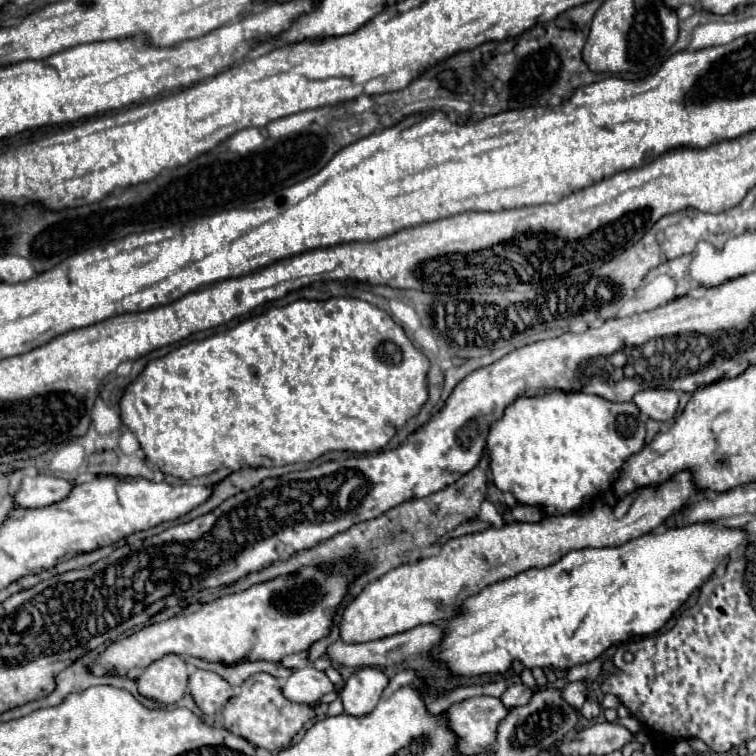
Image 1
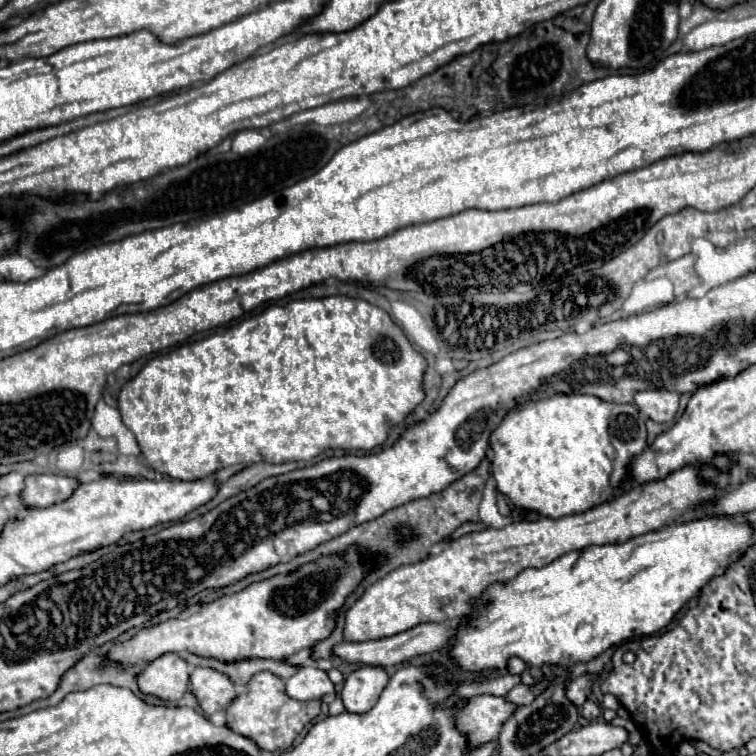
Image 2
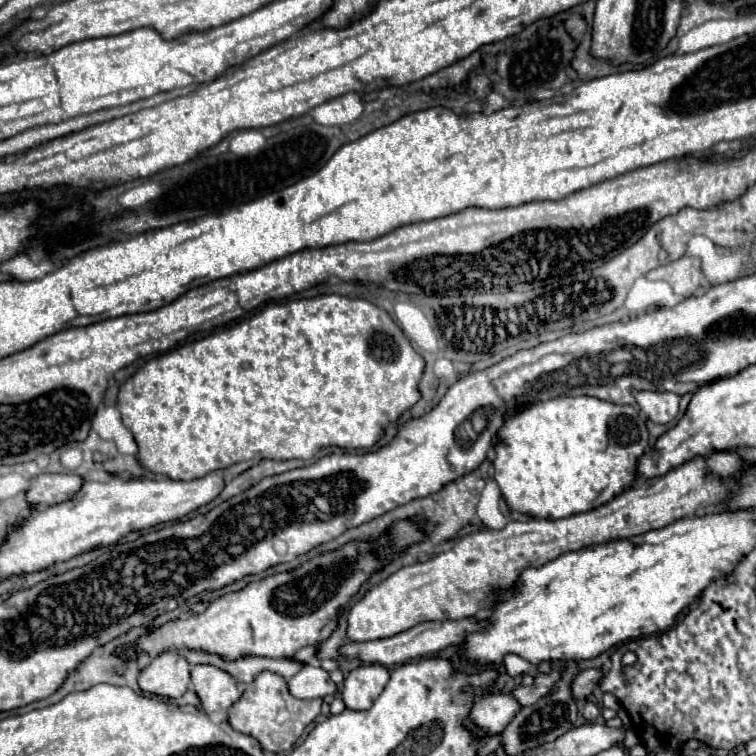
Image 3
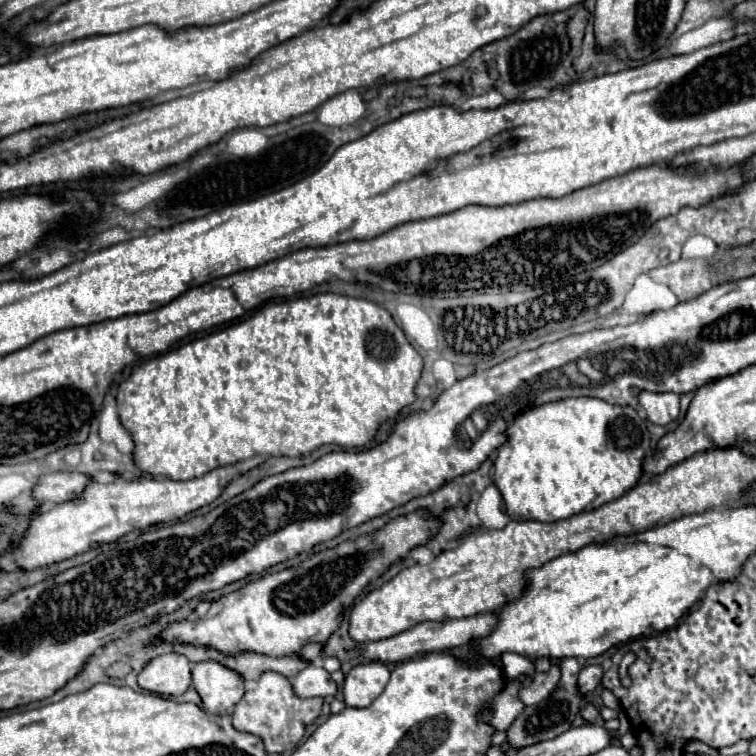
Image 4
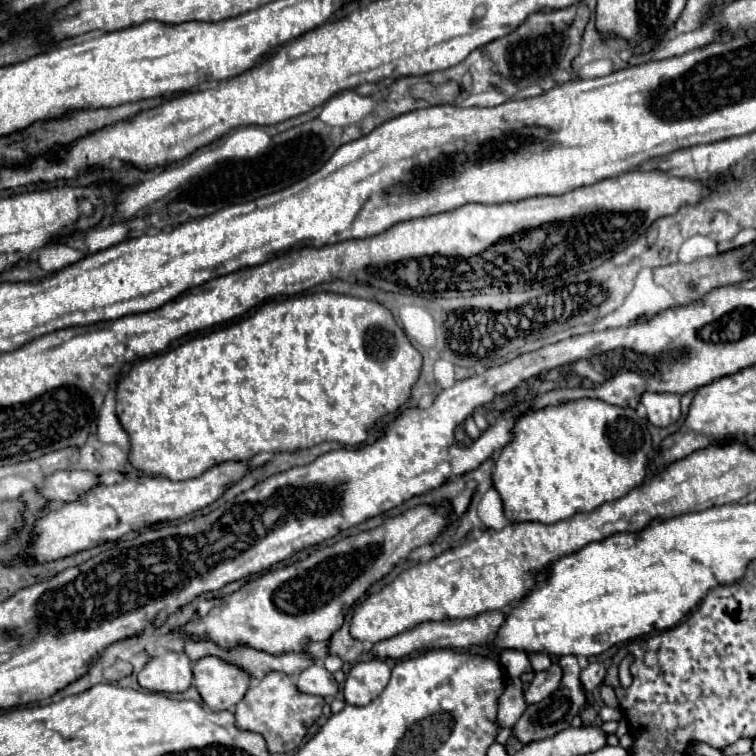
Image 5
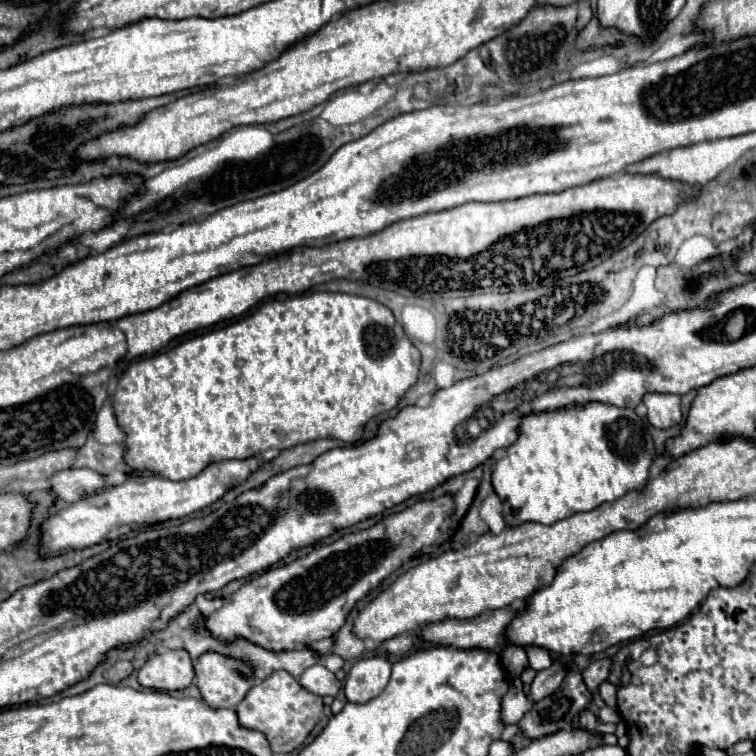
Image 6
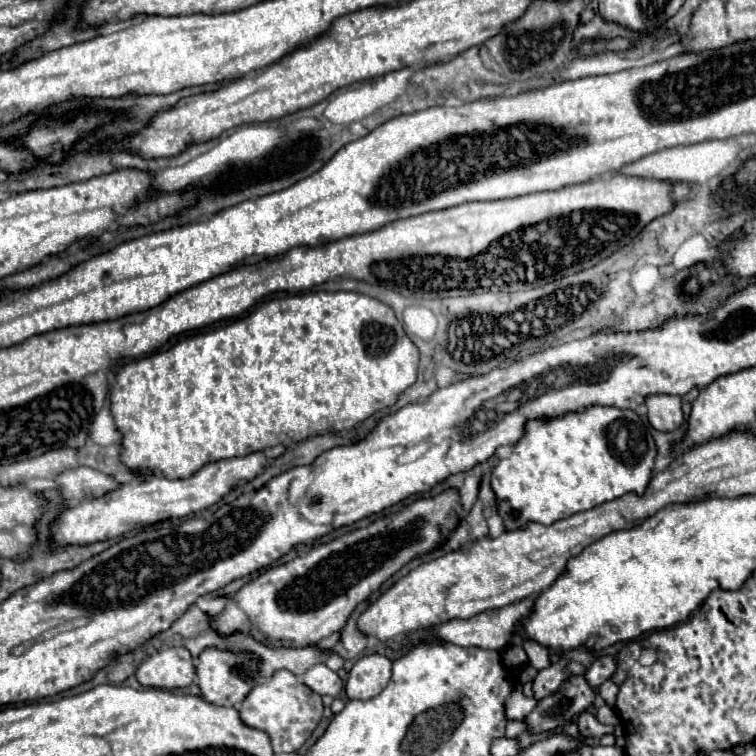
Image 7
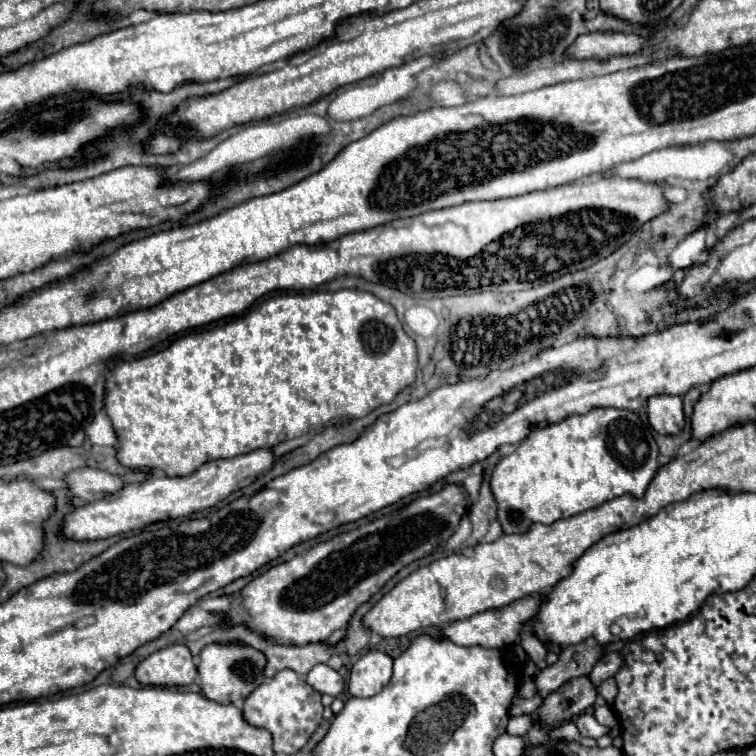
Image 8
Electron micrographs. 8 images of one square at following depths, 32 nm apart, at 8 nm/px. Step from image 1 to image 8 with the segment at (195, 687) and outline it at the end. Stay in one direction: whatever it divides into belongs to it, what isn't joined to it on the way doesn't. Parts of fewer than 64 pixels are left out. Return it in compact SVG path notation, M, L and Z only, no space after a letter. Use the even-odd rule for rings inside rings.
M230 642L230 644L208 644L202 648L200 654L200 664L198 664L198 674L200 674L200 686L204 690L204 696L210 700L216 700L220 704L236 704L242 706L246 696L258 684L262 684L264 678L264 668L266 668L266 656L264 652L244 644L244 642Z

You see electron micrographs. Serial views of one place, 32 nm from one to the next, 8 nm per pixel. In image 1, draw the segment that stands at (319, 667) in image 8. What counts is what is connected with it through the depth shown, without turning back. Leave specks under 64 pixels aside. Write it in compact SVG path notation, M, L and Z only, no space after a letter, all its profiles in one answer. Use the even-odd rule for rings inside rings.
M314 666L296 670L284 684L284 696L292 702L318 702L328 692L334 692L334 684Z

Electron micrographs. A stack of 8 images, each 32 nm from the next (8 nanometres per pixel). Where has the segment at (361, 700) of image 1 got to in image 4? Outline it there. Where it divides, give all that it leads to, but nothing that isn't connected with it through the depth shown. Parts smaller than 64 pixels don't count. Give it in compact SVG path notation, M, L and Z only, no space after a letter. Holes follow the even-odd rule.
M366 662L354 666L344 682L344 702L352 708L366 708L380 696L390 680L390 670L384 662Z

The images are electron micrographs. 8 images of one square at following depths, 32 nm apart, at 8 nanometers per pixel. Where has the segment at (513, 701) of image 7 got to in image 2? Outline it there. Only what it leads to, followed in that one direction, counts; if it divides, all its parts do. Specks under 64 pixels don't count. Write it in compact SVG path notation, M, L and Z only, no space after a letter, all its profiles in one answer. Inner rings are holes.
M474 696L456 714L458 730L468 736L472 748L496 740L502 724L514 714L518 706L504 696Z

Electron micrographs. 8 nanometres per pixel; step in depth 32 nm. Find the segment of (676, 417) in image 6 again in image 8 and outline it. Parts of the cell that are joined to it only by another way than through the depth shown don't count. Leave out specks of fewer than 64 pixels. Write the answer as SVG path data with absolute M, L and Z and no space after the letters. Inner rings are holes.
M654 396L648 400L650 426L662 436L676 436L682 432L686 420L680 396Z

